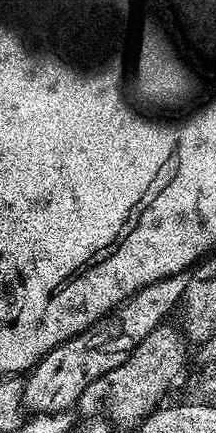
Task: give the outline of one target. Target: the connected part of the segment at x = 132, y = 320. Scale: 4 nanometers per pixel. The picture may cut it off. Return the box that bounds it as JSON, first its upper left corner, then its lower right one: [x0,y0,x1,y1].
[21,276,189,415]

